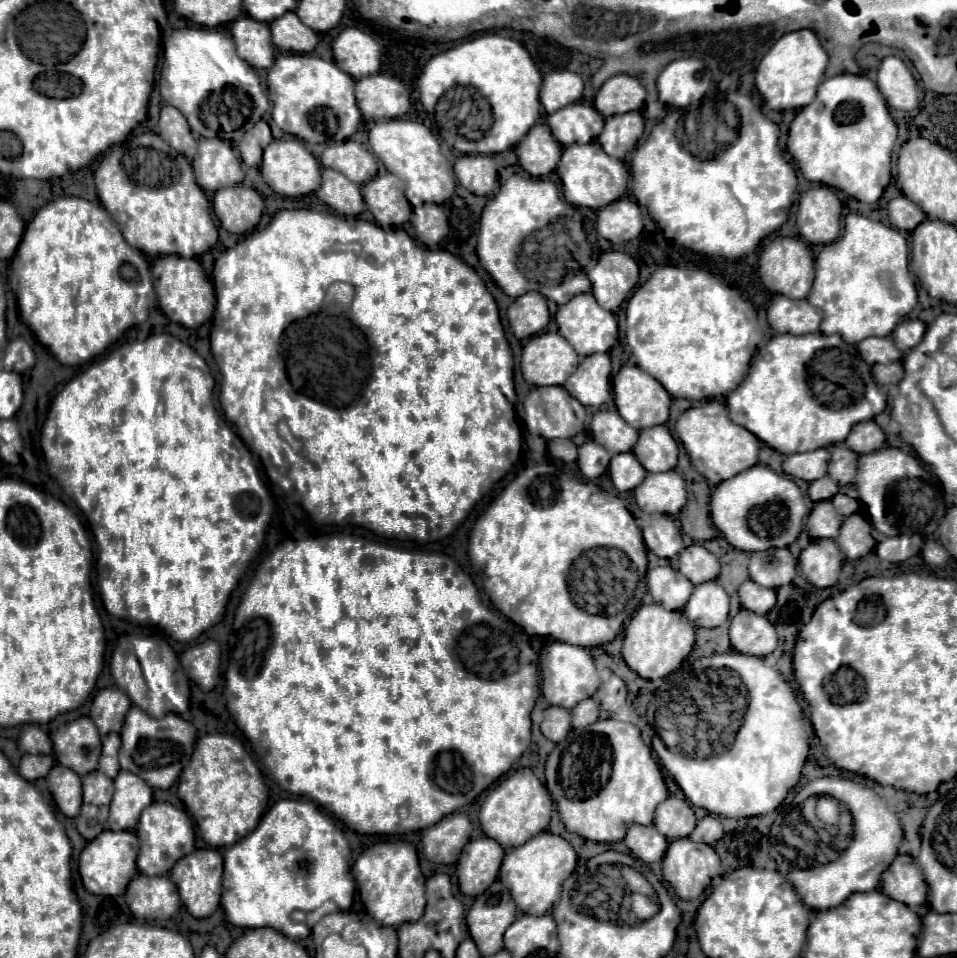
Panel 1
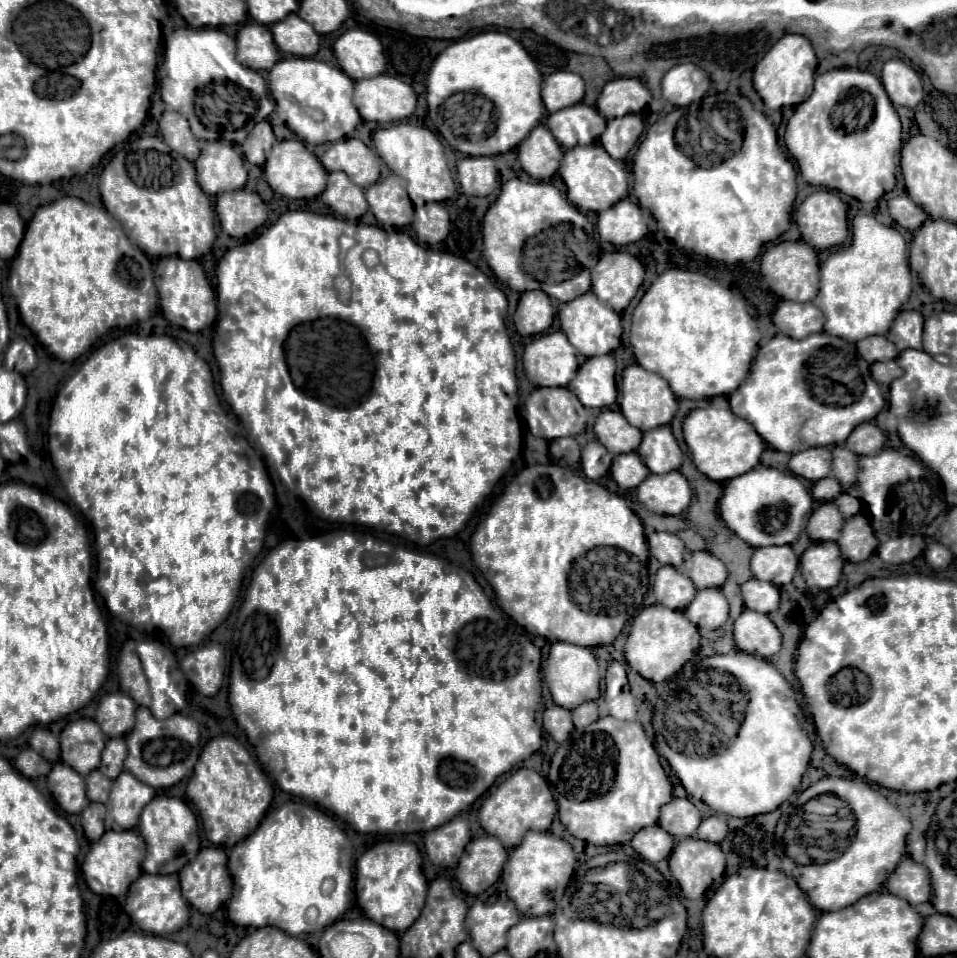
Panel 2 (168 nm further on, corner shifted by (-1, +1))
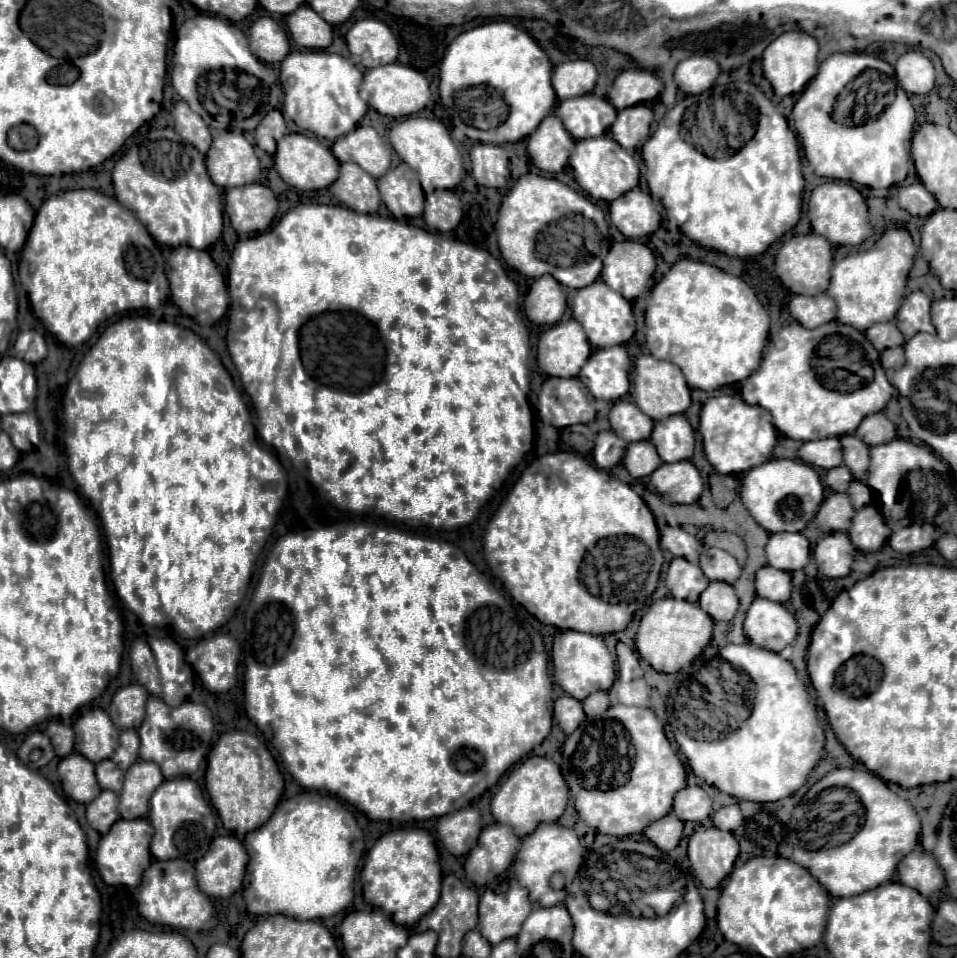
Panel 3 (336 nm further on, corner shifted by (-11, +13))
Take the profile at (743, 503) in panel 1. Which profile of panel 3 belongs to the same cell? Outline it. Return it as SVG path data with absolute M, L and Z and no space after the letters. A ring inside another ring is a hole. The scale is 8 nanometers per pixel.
M768 459L742 475L740 497L756 523L768 533L802 531L816 515L824 499L824 489L818 473L808 463L794 459Z

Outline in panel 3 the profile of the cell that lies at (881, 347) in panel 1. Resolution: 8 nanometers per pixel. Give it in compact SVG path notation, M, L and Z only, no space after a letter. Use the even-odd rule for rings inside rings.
M894 321L878 323L878 325L870 327L866 331L866 337L870 339L870 343L874 345L876 351L884 351L888 347L900 347L900 345L904 345L904 337L898 331L898 327L896 327Z

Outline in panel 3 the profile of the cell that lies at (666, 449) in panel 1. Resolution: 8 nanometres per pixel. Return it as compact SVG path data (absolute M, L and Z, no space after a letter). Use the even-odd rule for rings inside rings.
M672 415L654 423L650 443L654 443L660 459L666 463L690 459L694 453L694 431L684 415Z

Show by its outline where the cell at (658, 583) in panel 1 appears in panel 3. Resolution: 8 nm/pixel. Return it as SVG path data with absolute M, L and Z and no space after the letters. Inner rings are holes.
M674 557L668 573L666 573L666 585L674 599L684 599L696 603L700 593L708 587L708 579L702 575L702 569L684 557Z

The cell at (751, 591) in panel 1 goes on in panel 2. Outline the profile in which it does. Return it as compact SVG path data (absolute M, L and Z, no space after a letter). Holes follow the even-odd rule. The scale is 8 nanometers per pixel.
M750 579L742 585L744 605L758 613L772 613L780 605L780 591L772 583L764 583L760 579Z

